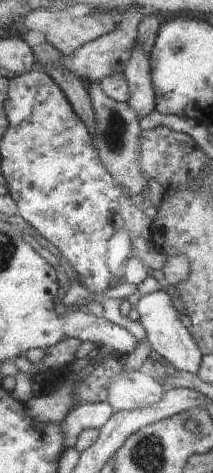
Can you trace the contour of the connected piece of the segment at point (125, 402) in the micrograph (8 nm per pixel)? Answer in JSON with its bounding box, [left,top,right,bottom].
[107,367,166,412]

